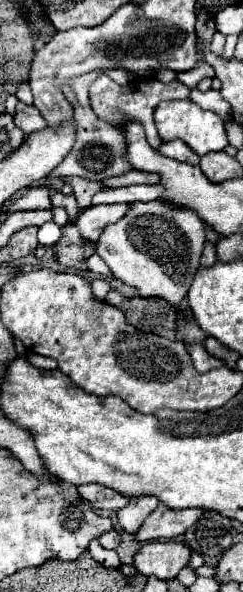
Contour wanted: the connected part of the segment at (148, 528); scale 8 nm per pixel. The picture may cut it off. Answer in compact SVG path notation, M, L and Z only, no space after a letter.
M159 503L157 509L145 519L143 529L137 531L137 541L153 541L153 539L171 539L183 535L187 527L191 527L205 511L201 507L193 509L169 509L165 503Z

